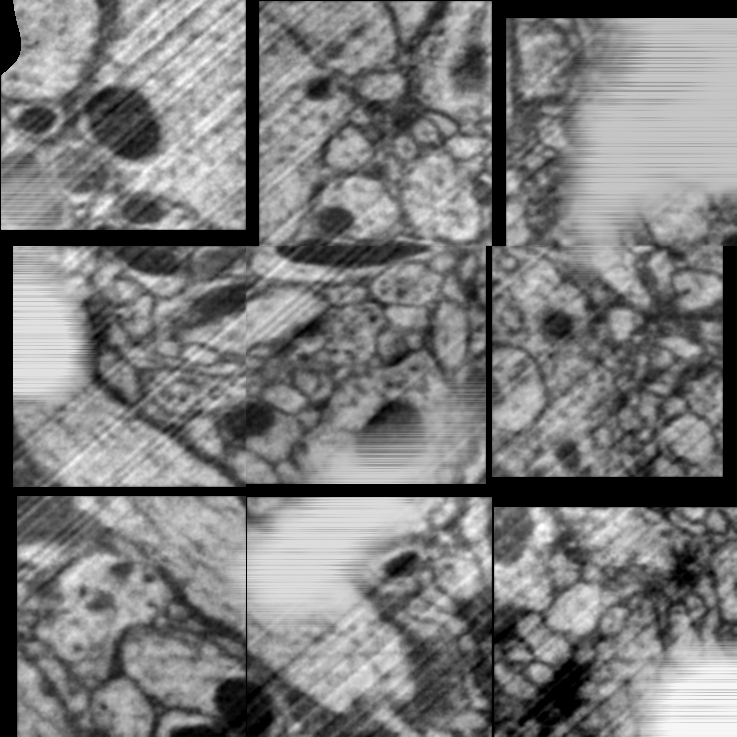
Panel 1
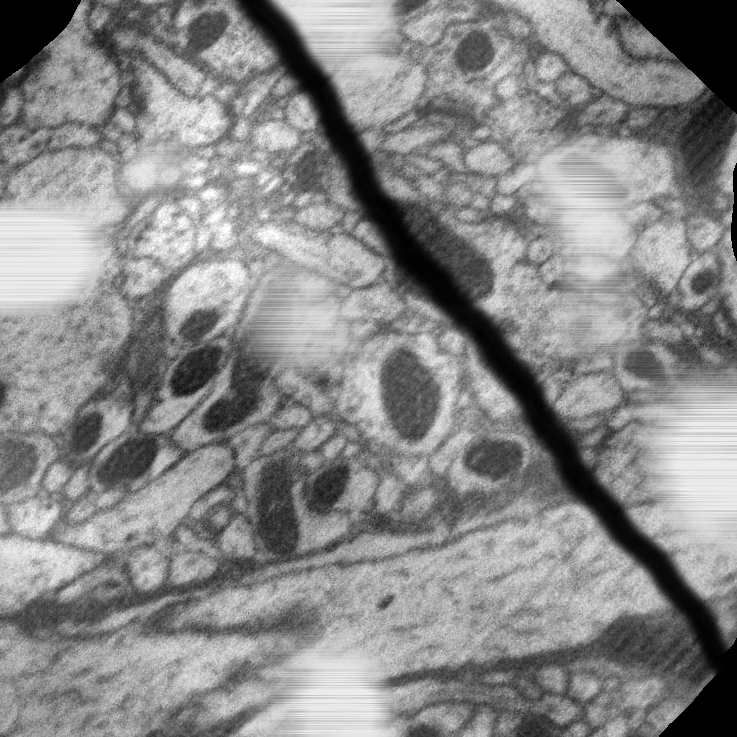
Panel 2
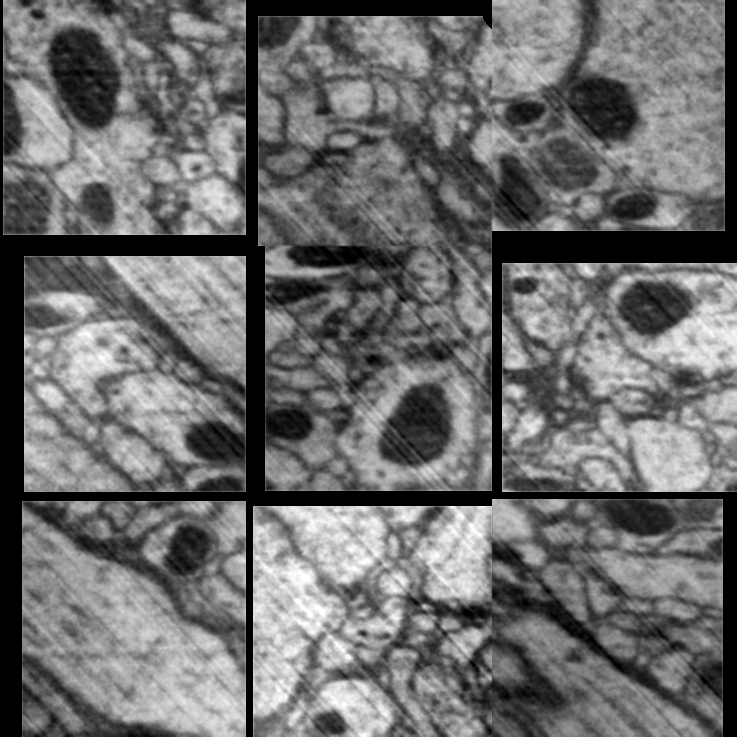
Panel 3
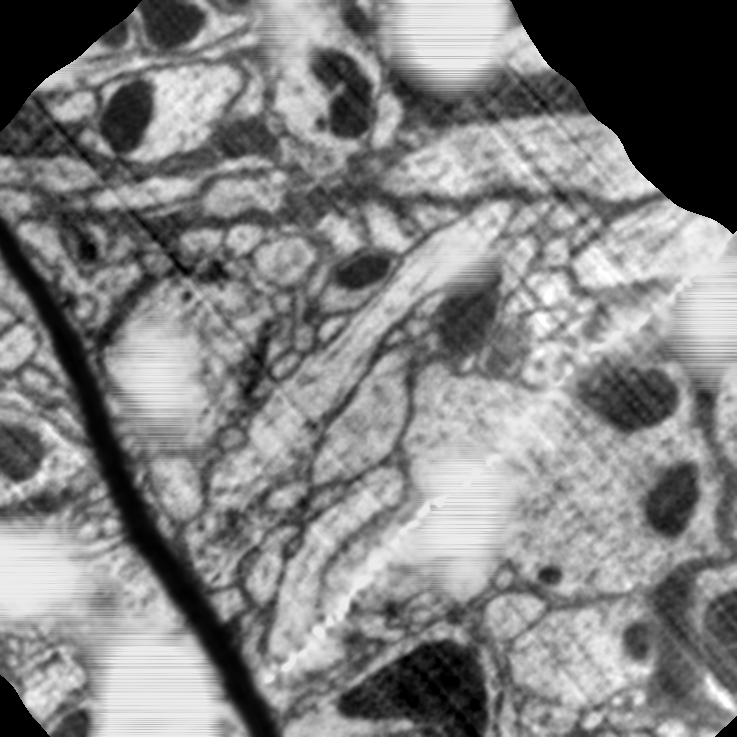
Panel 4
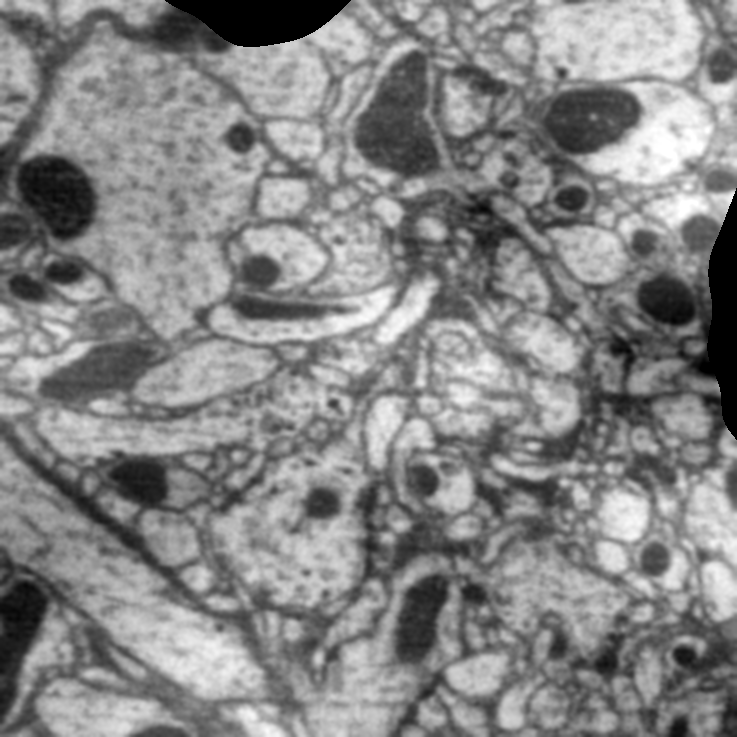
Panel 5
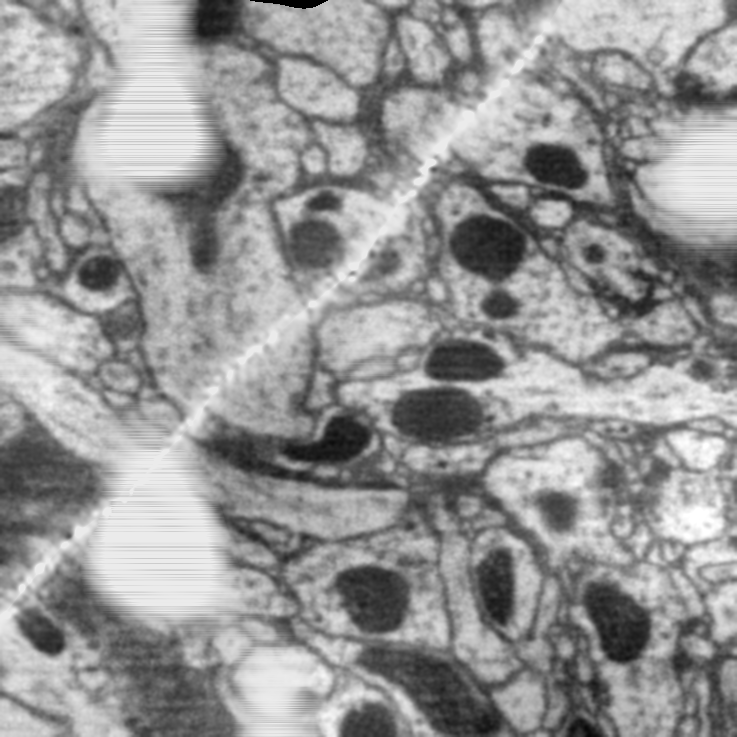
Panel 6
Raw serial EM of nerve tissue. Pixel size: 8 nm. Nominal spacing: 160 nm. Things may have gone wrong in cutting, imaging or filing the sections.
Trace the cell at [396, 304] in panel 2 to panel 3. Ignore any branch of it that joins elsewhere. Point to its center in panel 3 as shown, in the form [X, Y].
[444, 324]

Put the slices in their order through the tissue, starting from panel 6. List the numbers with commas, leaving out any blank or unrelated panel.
6, 4, 5, 1, 3, 2

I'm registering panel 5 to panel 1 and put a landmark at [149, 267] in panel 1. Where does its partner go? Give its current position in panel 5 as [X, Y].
[69, 310]

